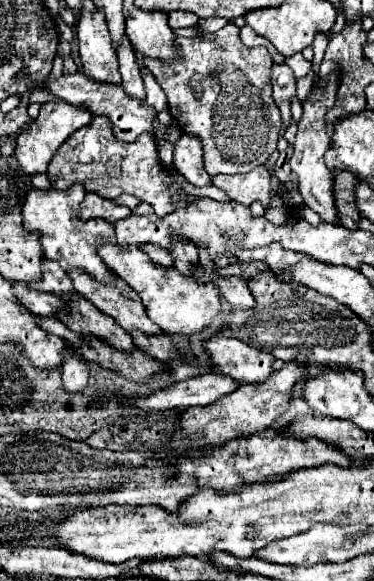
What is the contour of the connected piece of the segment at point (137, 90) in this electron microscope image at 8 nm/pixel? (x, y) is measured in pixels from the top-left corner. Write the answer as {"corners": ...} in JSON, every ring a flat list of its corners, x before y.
{"corners":[[123,36,119,40,117,46,117,56,119,56,119,72,123,78,123,88,127,94,145,100,145,86,143,86,143,78,139,72,139,66,135,62,135,52,131,50,131,42,127,42,127,36]]}

